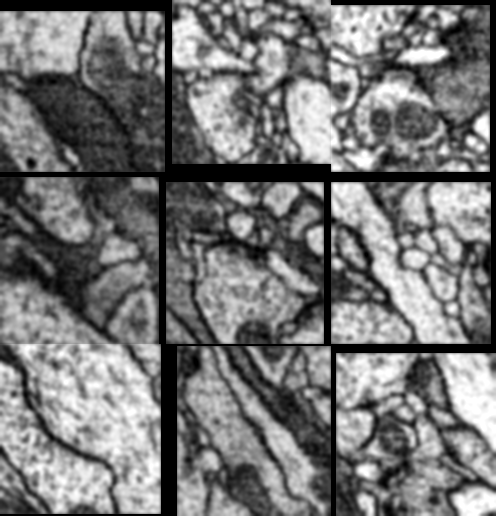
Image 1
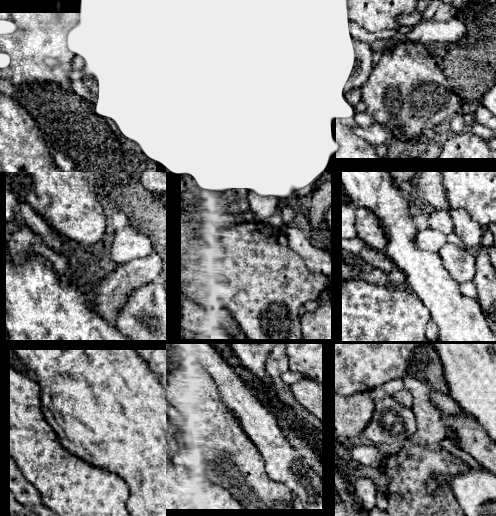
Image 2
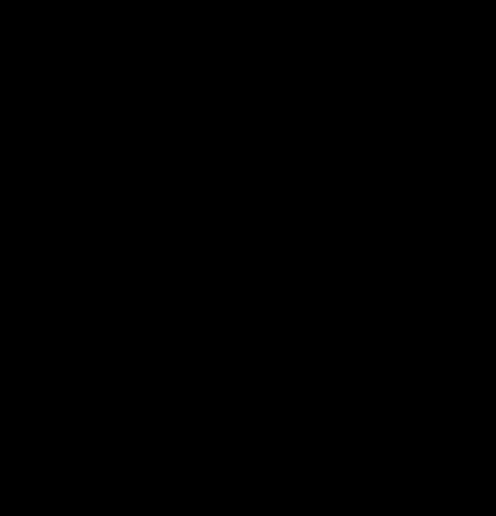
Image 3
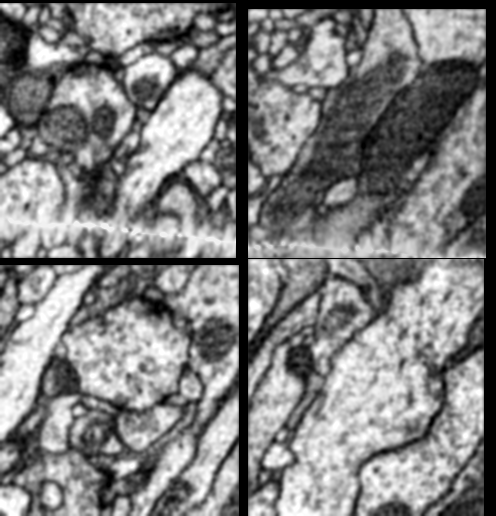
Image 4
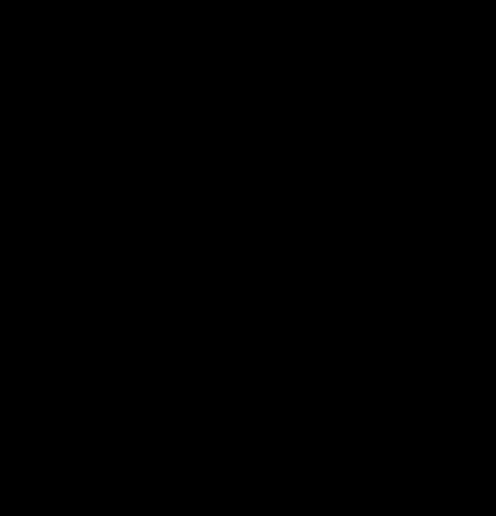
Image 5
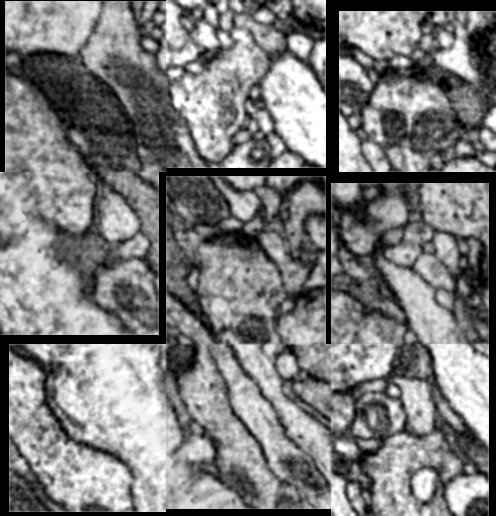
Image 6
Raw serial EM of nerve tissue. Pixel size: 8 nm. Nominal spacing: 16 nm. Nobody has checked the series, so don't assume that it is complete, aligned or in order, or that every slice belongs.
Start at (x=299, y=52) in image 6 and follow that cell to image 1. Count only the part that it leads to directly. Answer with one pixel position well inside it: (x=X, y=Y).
(x=305, y=42)

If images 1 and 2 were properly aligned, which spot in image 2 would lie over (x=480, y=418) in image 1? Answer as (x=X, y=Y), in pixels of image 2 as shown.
(x=479, y=403)

